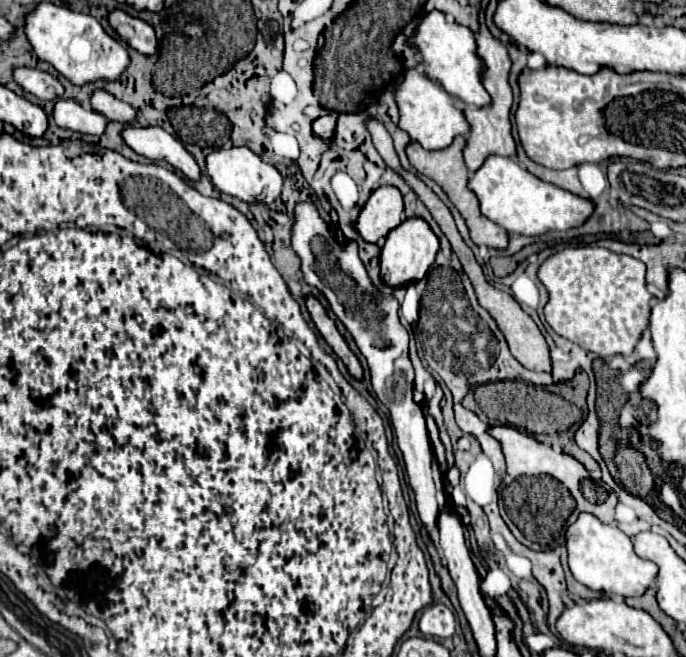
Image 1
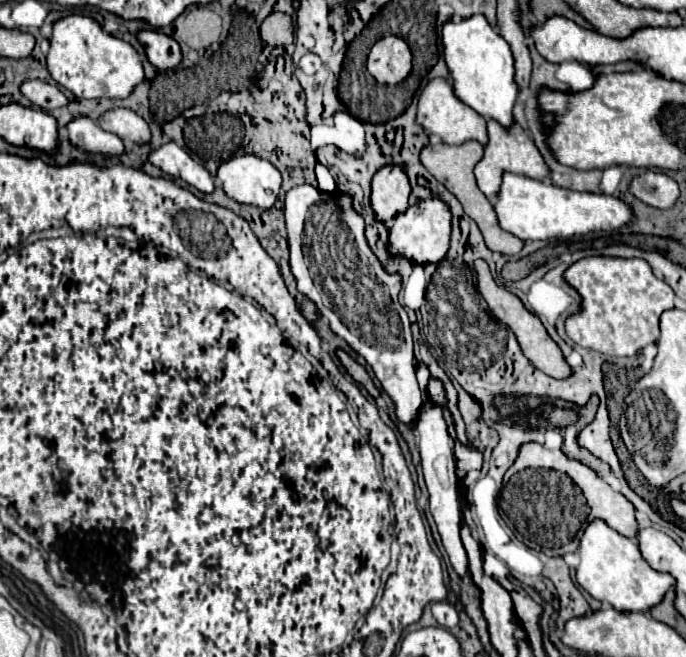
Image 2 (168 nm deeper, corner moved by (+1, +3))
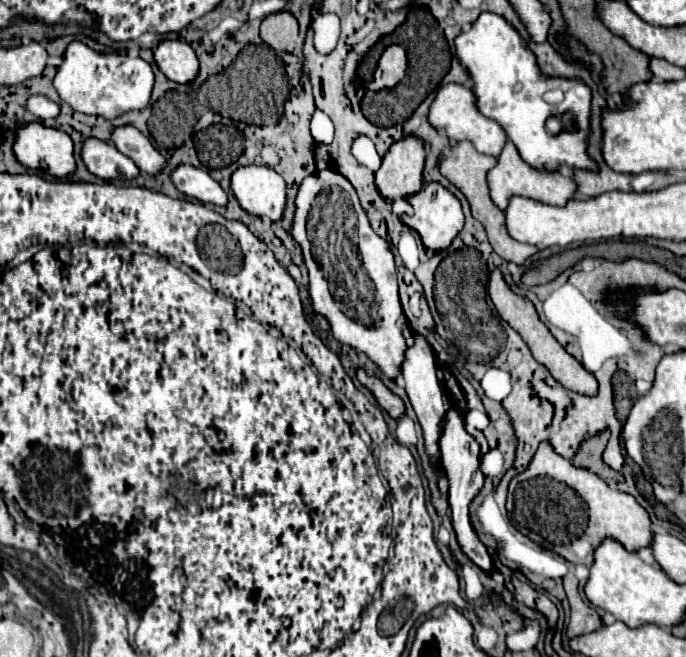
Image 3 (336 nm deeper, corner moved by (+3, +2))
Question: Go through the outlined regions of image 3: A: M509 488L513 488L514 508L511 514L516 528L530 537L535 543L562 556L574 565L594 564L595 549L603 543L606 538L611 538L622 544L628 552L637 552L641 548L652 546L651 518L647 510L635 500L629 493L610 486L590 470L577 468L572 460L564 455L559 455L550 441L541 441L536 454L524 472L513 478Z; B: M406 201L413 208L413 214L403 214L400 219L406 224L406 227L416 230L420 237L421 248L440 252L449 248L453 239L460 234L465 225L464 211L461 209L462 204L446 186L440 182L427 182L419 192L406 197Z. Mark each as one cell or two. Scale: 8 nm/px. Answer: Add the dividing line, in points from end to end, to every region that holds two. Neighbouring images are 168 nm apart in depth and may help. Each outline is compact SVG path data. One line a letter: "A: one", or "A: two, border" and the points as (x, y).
A: one
B: one

